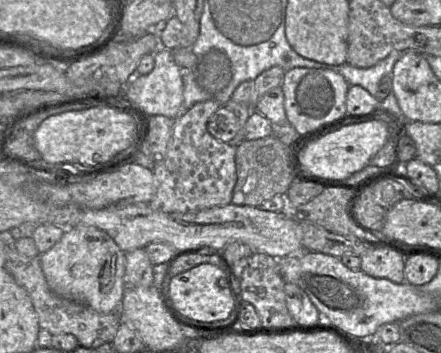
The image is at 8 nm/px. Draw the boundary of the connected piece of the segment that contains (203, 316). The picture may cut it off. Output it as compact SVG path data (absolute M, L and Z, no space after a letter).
M201 264L171 279L167 278L167 293L177 310L195 321L222 324L230 320L233 297L228 284L228 275L217 264Z

